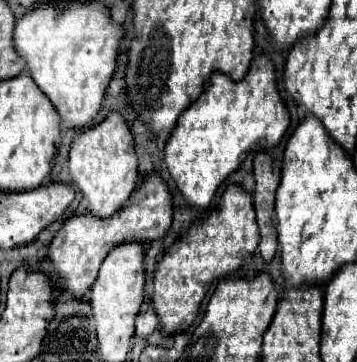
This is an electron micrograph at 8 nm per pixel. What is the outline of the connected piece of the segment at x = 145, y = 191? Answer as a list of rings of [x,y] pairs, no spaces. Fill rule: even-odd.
[[[149,174],[141,182],[141,186],[133,190],[129,200],[121,210],[117,210],[117,214],[109,218],[93,218],[93,214],[83,212],[67,218],[61,230],[55,234],[47,250],[47,256],[53,268],[59,272],[59,276],[65,278],[65,290],[77,298],[85,298],[97,278],[101,262],[115,246],[125,242],[157,240],[169,230],[171,220],[173,220],[173,196],[161,176]]]

